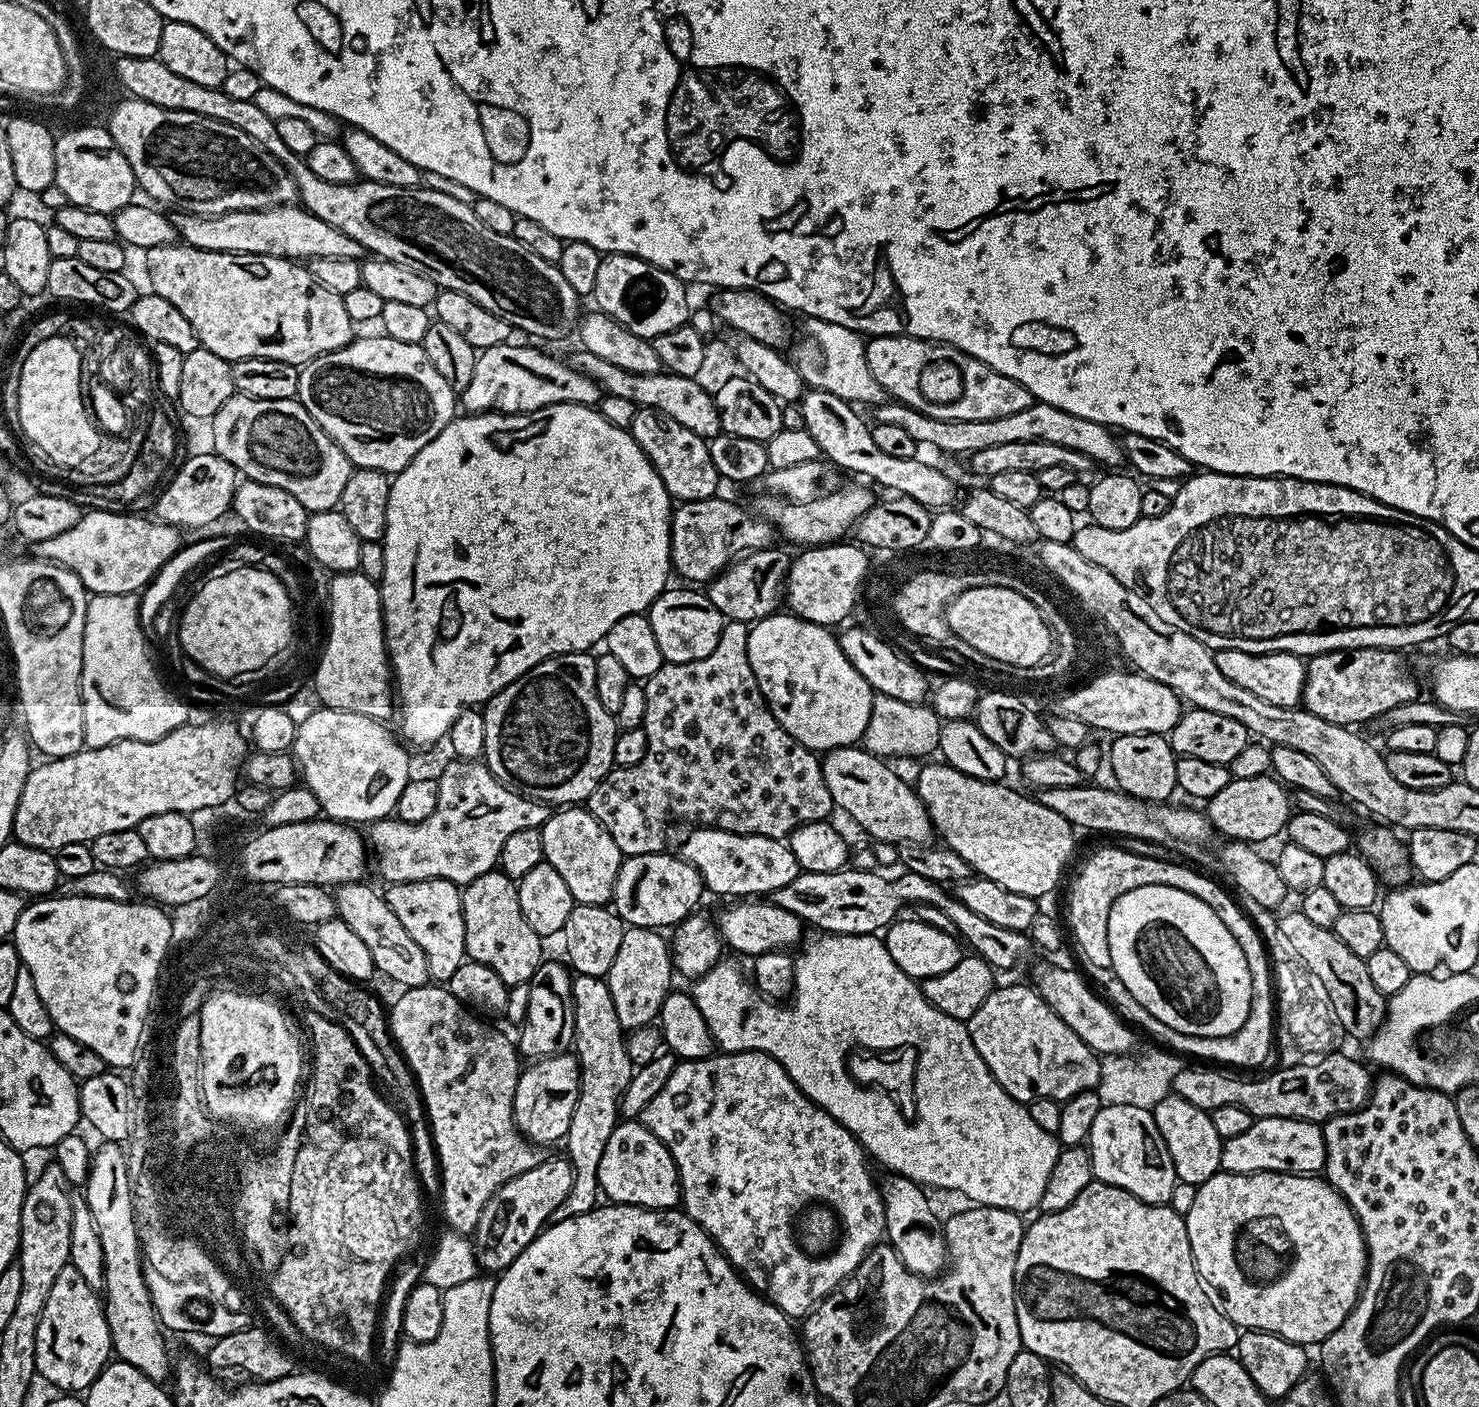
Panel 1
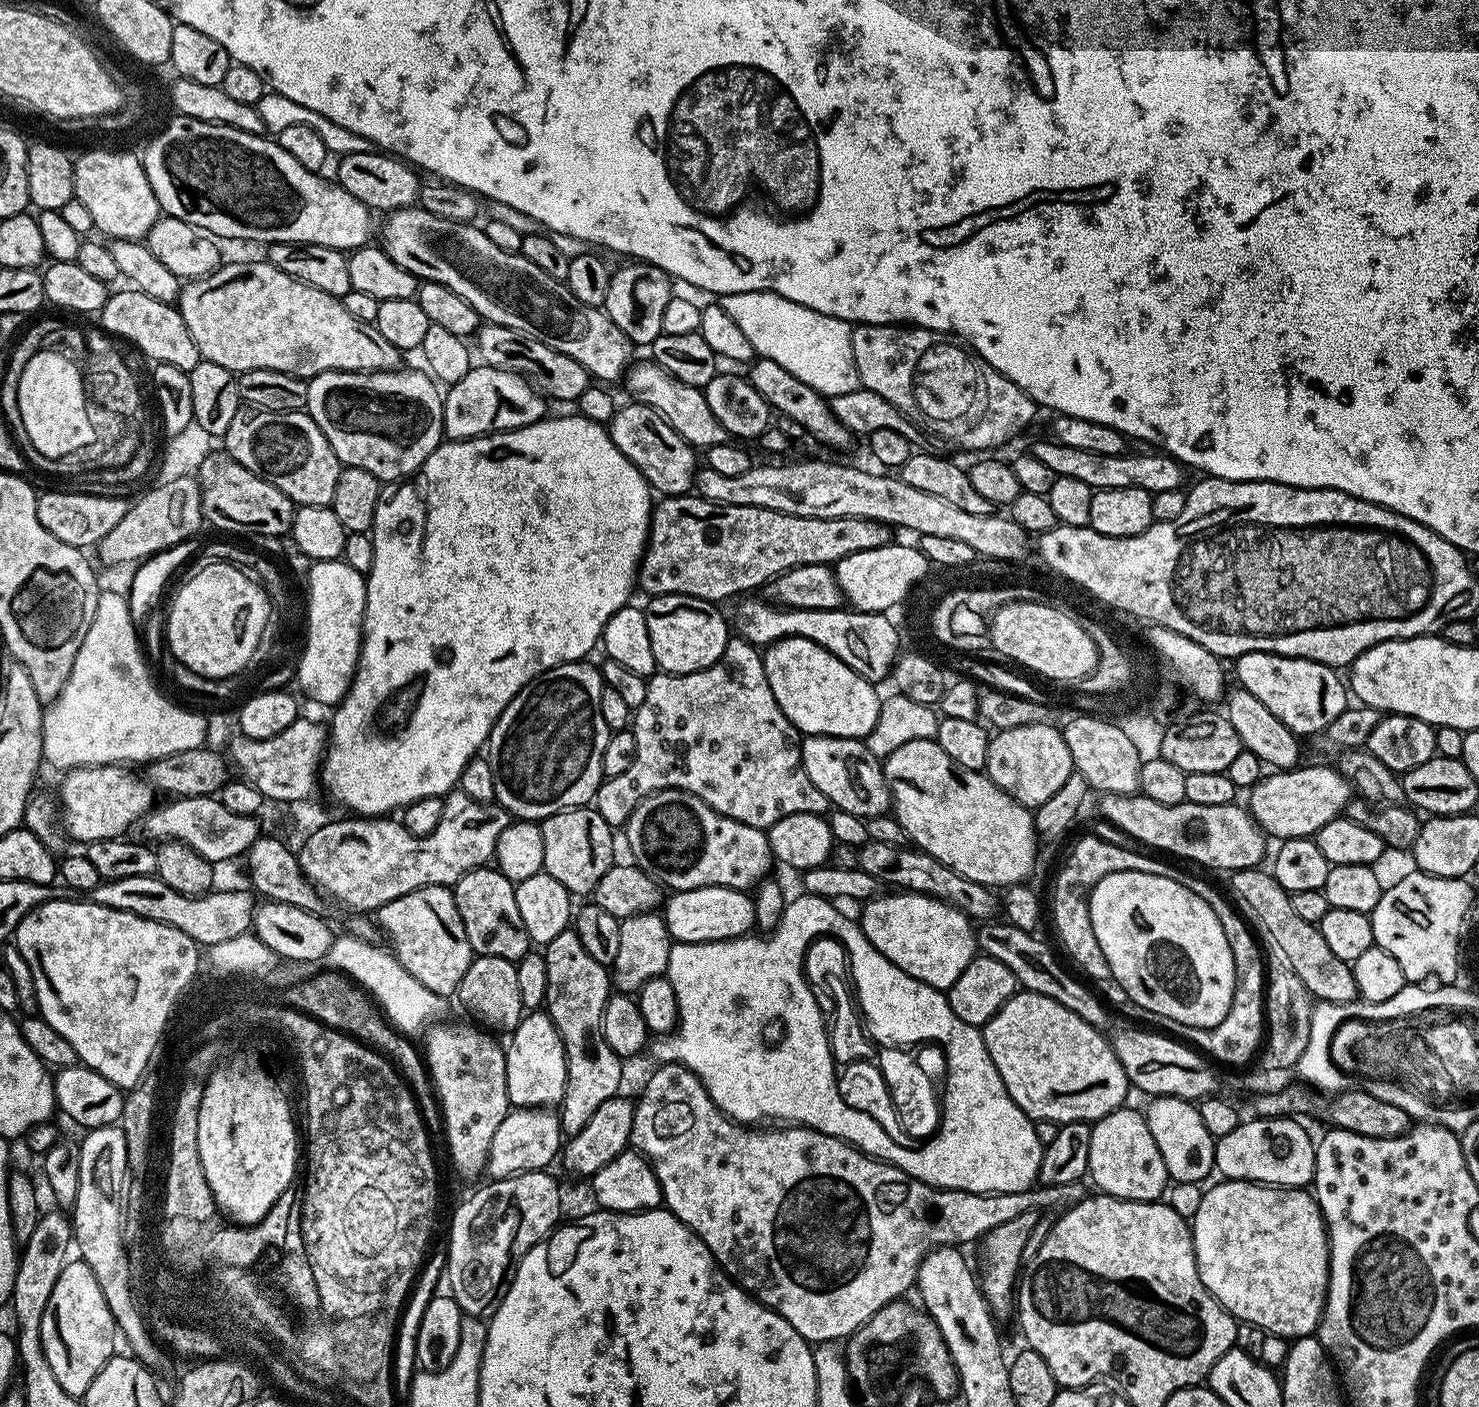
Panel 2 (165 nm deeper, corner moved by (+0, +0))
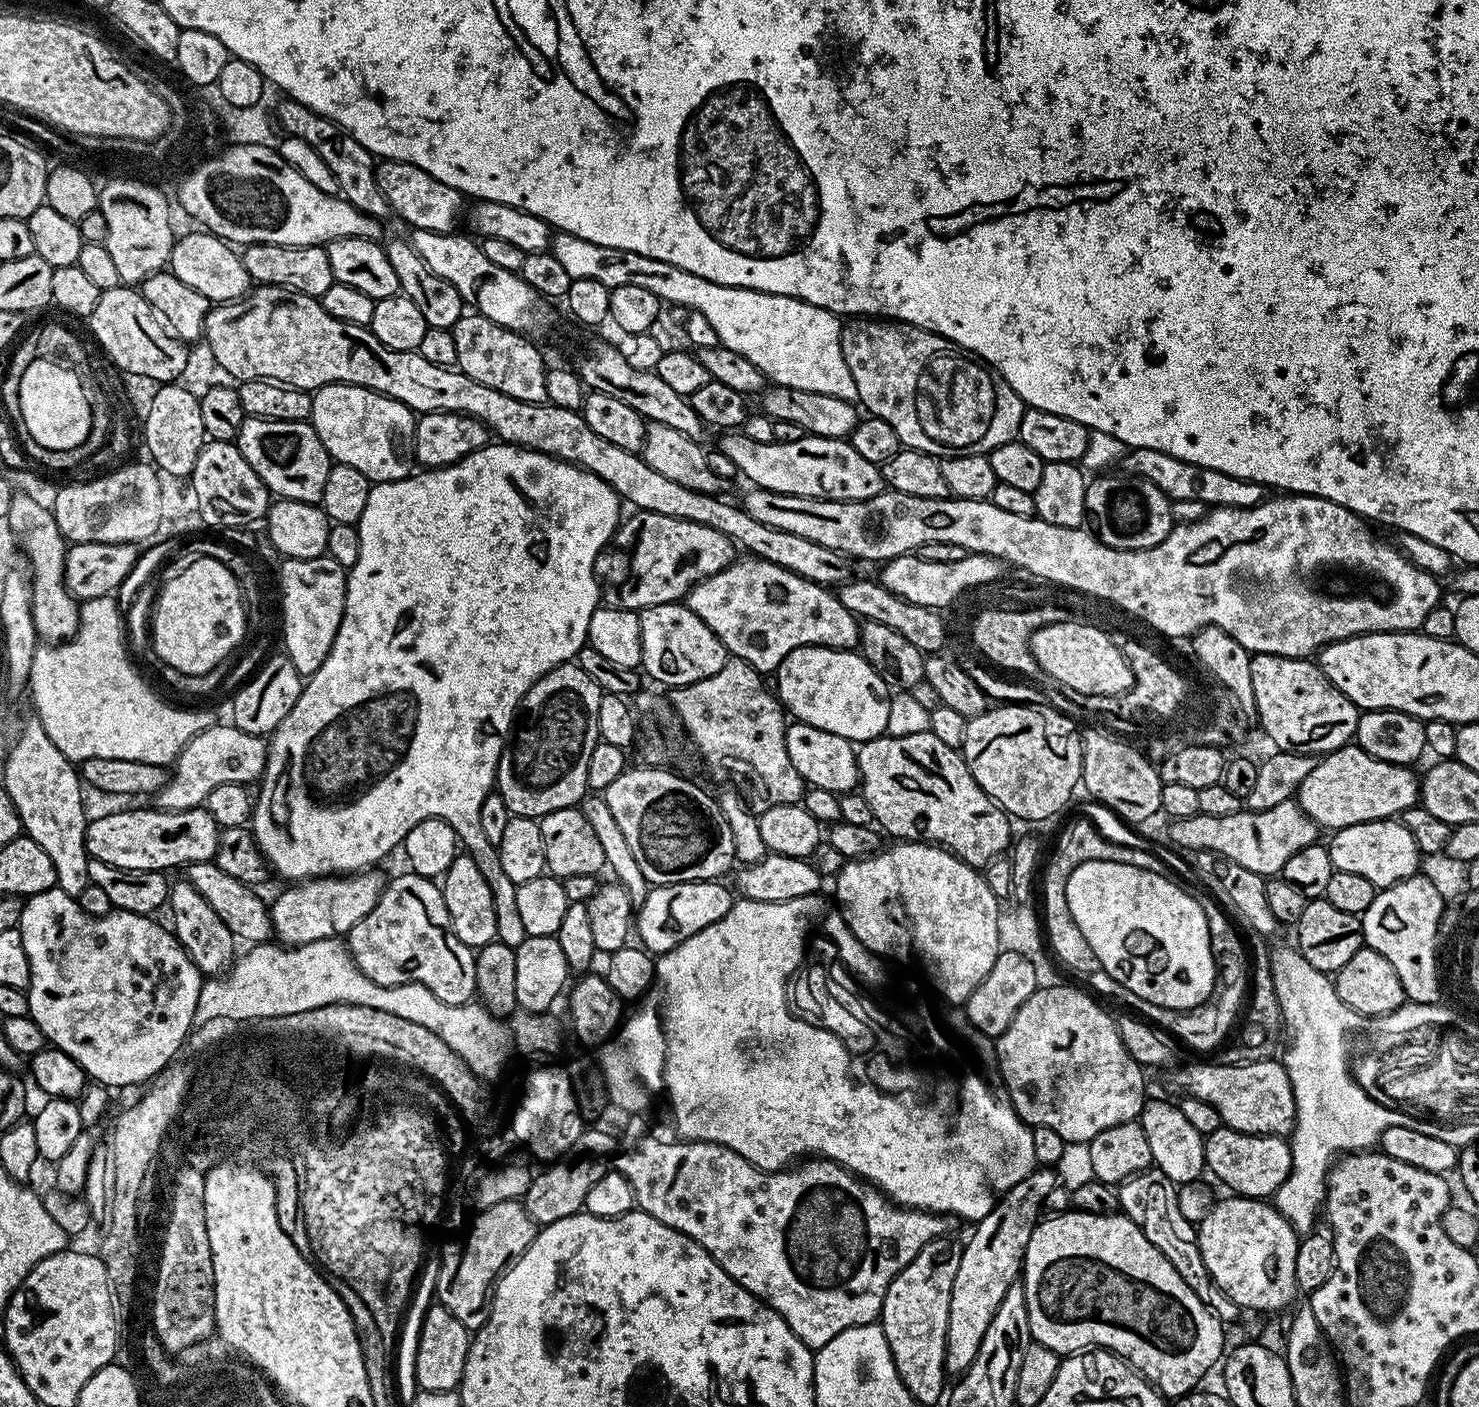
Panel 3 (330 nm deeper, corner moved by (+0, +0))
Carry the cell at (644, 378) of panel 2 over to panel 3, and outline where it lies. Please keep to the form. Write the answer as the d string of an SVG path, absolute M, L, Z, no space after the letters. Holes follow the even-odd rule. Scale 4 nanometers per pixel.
M728 430L718 444L718 451L734 462L737 473L749 480L749 485L765 488L787 496L818 498L819 500L869 500L885 491L881 465L862 458L847 439L805 435L798 442L767 444L754 442L743 431Z

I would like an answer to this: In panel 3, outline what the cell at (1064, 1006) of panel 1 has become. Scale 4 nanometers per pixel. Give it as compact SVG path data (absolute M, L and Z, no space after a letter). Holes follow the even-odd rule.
M1264 1058L1249 1064L1227 1063L1176 1066L1167 1073L1164 1084L1170 1091L1180 1092L1181 1097L1193 1096L1210 1102L1218 1110L1223 1127L1255 1136L1287 1137L1296 1124L1296 1112L1294 1090L1283 1063Z

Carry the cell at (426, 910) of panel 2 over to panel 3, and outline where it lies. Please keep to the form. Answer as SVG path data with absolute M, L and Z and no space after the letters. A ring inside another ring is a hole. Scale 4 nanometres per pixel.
M405 871L405 876L396 876L384 885L384 892L378 898L374 910L350 929L346 937L352 961L359 966L362 974L382 986L395 984L421 984L426 990L434 990L438 998L447 1004L466 1004L477 995L475 966L477 953L467 948L454 934L450 910L446 910L443 887L435 879L418 876L415 872Z

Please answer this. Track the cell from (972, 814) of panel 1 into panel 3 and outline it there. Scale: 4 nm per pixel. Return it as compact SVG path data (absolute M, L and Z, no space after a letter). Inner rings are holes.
M932 731L905 736L885 734L876 736L873 740L865 740L859 745L856 765L860 771L858 784L864 800L870 806L873 821L885 833L888 831L890 835L896 836L892 838L897 841L927 841L943 846L977 870L987 868L1009 851L1014 835L1012 836L1013 821L1008 813L987 796L978 782L974 782L963 755L957 749L946 746L946 742L934 738Z

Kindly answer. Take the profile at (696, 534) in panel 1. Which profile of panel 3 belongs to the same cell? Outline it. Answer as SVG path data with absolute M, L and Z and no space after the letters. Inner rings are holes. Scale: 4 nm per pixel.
M639 510L631 514L633 516L629 520L628 517L621 519L620 527L609 538L608 545L600 551L596 559L596 578L603 603L607 607L643 610L659 604L683 601L695 584L718 574L737 559L737 545L733 544L730 538L726 538L726 534L710 530L710 526L702 526L698 522L682 518L670 518L670 514L654 514Z

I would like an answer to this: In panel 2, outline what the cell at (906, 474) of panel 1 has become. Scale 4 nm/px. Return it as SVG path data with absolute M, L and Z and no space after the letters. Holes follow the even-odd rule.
M763 358L753 359L747 365L746 379L754 386L754 390L758 390L758 394L762 394L762 398L766 398L766 402L772 409L786 418L794 418L794 422L800 423L804 427L805 433L809 437L813 436L818 443L825 444L828 448L851 446L854 434L849 428L842 426L842 422L838 422L838 418L834 418L831 403L819 392L806 386L806 382L802 382L802 378L794 378L794 374L790 374L790 370L782 370L782 366L778 366L778 362Z

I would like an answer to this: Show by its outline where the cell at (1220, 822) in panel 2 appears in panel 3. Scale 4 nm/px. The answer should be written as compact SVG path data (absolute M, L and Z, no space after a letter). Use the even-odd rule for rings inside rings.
M1292 798L1279 802L1272 809L1261 812L1242 810L1238 814L1225 814L1223 818L1214 818L1211 814L1200 814L1181 820L1172 820L1170 826L1172 829L1168 832L1169 838L1178 847L1185 848L1189 854L1213 852L1223 856L1225 860L1238 862L1238 866L1246 866L1246 870L1254 870L1254 874L1265 878L1272 878L1283 873L1286 862L1290 862L1290 858L1294 858L1294 854L1298 854L1298 850L1317 843L1318 840L1318 836L1316 836L1318 826L1301 810L1299 803Z

